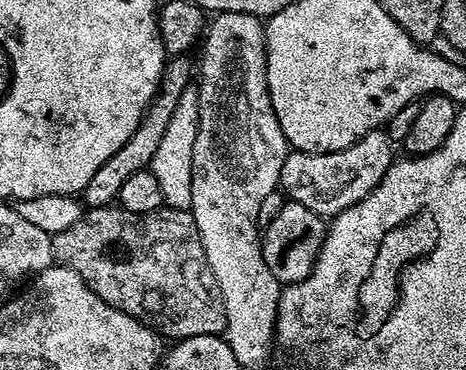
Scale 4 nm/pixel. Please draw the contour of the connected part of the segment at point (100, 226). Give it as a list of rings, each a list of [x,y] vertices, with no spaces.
[[[120,206],[88,209],[74,226],[52,235],[53,259],[60,267],[75,270],[91,291],[99,294],[107,306],[123,310],[156,328],[166,337],[186,340],[192,336],[219,336],[224,333],[227,314],[223,294],[213,282],[213,275],[201,245],[193,213],[183,208],[162,206],[154,212],[135,214]]]

